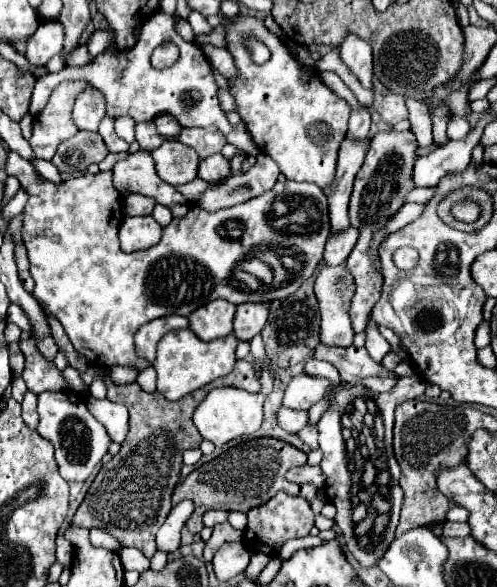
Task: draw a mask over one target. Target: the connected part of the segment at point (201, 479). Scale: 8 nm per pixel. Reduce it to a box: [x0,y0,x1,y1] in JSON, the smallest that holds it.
[173,438,317,534]

